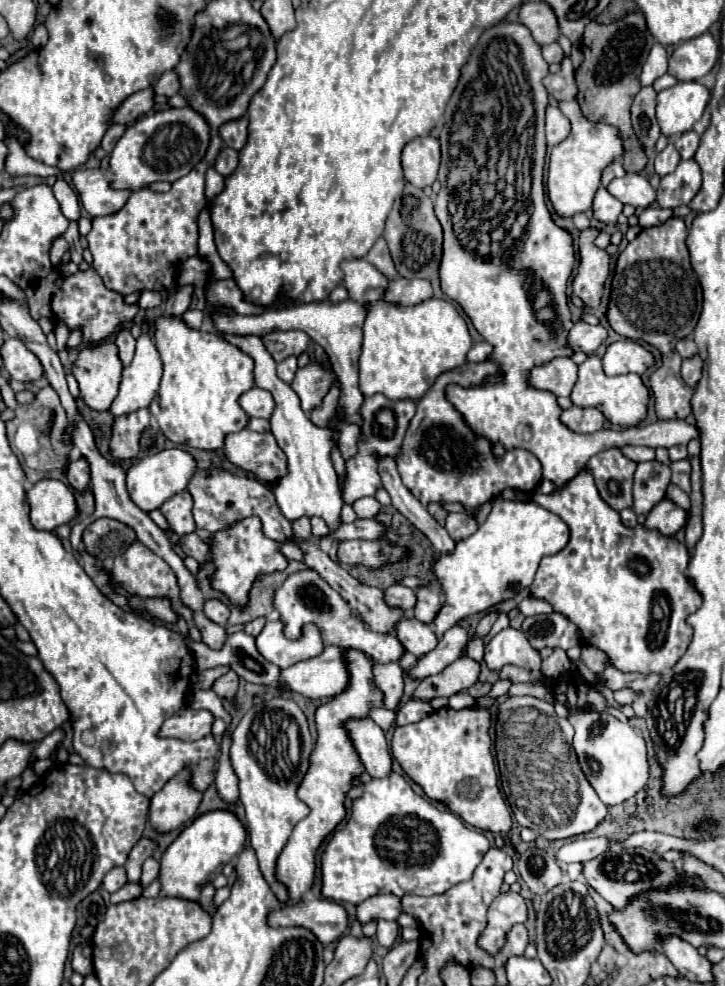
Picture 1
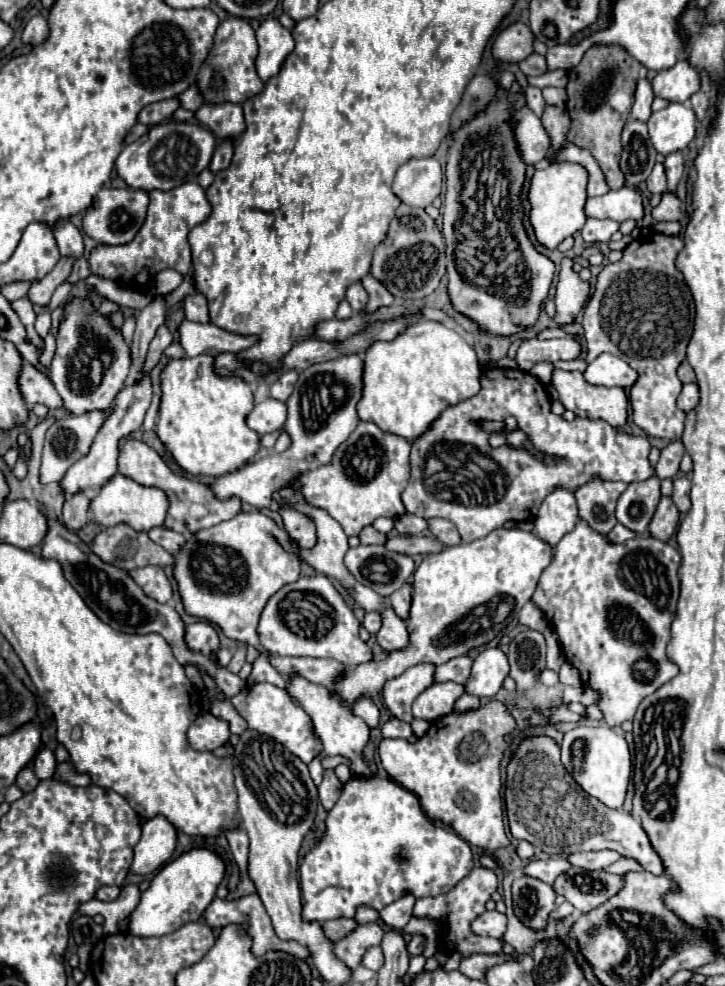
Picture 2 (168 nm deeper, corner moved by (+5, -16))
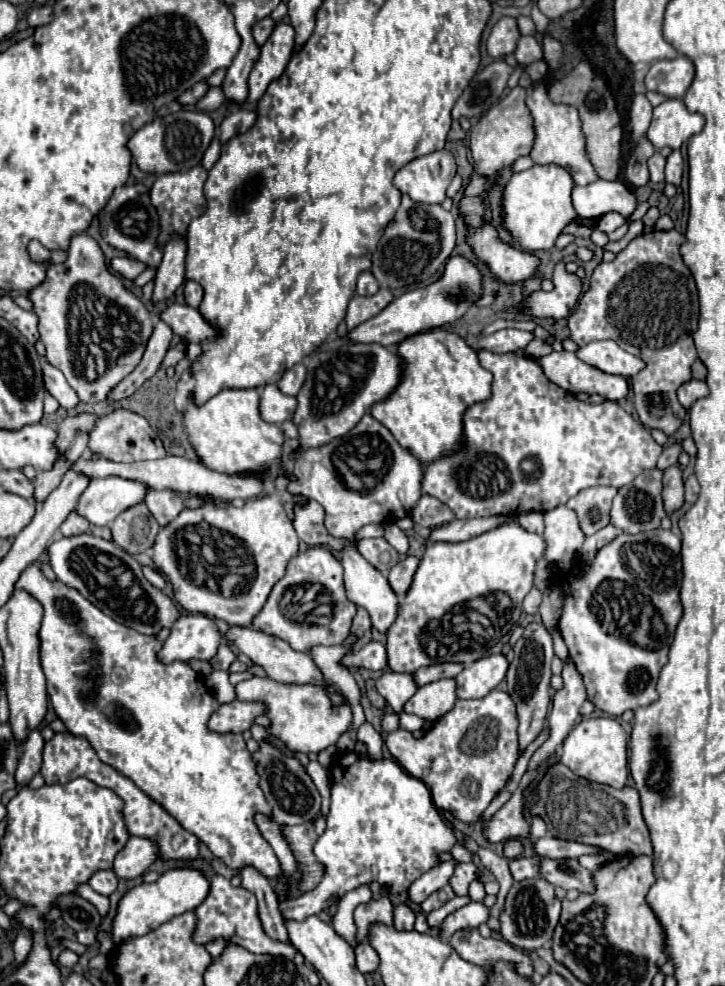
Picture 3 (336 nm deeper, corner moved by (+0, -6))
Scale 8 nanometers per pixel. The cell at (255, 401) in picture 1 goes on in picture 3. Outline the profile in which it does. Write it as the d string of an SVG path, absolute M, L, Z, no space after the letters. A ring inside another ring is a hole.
M267 384L261 394L261 418L271 424L281 424L285 420L291 420L293 410L297 406L297 400L293 396L283 394L275 384Z

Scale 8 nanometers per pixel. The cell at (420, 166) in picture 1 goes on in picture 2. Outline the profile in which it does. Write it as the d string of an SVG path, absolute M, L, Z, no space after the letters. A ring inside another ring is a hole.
M412 158L398 168L392 192L410 206L426 208L442 192L442 166L436 158Z

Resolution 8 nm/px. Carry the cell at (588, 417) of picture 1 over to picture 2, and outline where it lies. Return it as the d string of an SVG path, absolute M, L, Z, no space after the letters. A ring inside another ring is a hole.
M490 366L482 372L480 380L482 388L474 398L446 408L432 428L414 440L410 454L412 474L402 494L410 514L446 518L456 524L462 542L472 542L488 536L494 528L502 528L506 522L534 520L538 514L538 496L542 504L558 488L576 492L592 478L630 484L654 476L654 468L648 462L650 442L644 436L626 434L618 428L612 430L604 420L576 418L568 422L552 414L546 386L530 372ZM508 416L516 418L518 428L526 432L538 452L558 460L548 464L538 460L534 452L510 444L492 448L482 422L502 422Z

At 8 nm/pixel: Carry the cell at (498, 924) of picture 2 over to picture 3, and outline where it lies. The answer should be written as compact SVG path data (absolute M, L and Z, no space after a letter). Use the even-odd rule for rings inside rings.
M469 902L467 906L455 910L445 918L445 922L441 924L441 936L447 938L461 928L477 928L487 920L489 920L489 908L483 902Z

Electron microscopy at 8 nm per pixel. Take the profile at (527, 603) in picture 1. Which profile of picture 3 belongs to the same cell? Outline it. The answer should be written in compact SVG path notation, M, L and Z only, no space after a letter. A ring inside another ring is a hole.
M533 588L533 590L525 596L525 600L523 600L523 610L525 610L527 614L537 614L541 600L543 600L543 592L541 592L539 588Z

